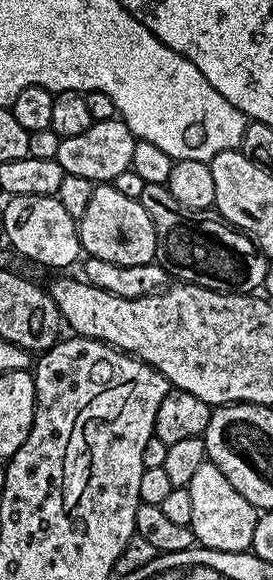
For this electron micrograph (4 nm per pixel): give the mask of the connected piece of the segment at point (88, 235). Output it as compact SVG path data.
M111 184L94 185L87 212L79 220L81 249L88 257L107 260L111 264L147 264L157 256L155 224L147 216L140 200L131 200L120 192L115 192Z

